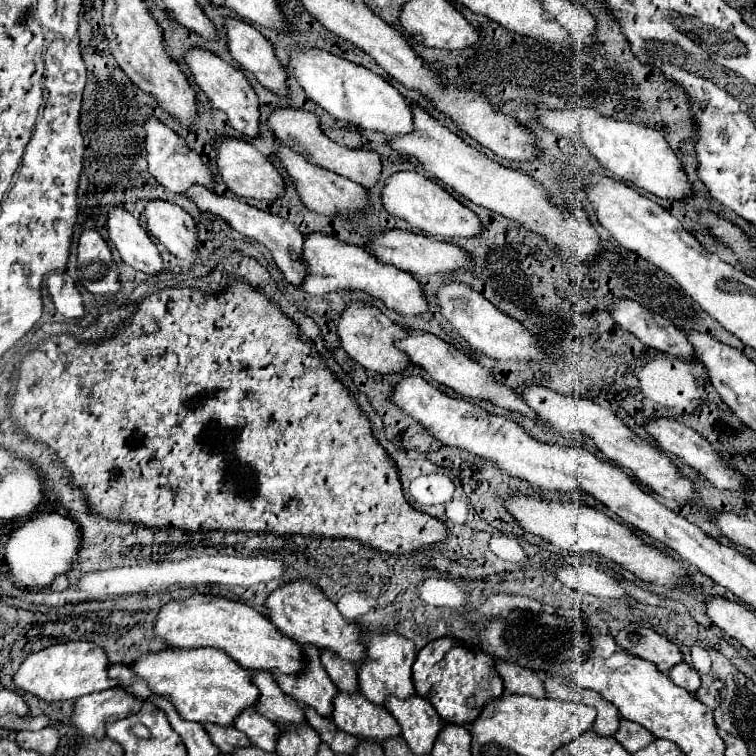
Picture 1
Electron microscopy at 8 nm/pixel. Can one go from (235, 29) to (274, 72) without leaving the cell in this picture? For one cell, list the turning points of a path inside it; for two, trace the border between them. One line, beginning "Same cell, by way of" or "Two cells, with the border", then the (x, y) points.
Same cell, by way of (265, 49)

